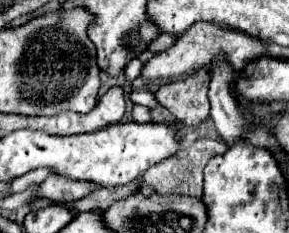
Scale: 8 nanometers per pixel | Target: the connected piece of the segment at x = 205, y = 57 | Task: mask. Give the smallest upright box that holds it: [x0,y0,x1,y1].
[141,22,267,80]

